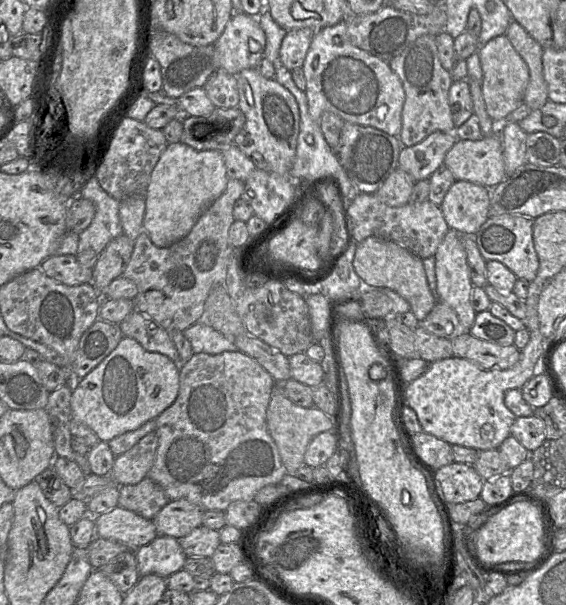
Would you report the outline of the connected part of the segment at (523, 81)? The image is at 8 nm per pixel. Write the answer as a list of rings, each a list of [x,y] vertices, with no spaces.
[[[506,35],[492,38],[481,45],[478,54],[483,73],[481,91],[486,111],[497,124],[502,124],[509,114],[523,102],[529,82],[529,68]]]

